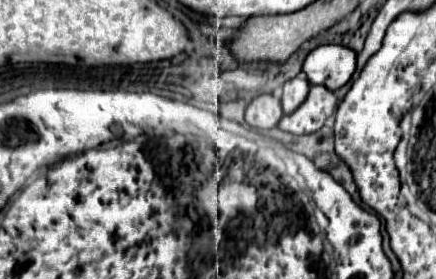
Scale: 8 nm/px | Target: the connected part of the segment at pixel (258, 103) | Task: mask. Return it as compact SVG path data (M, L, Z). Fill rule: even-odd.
M259 95L259 97L255 97L247 105L247 111L245 111L247 125L251 125L255 129L261 129L261 131L277 127L281 117L283 117L281 101L277 97L273 97L273 95Z

